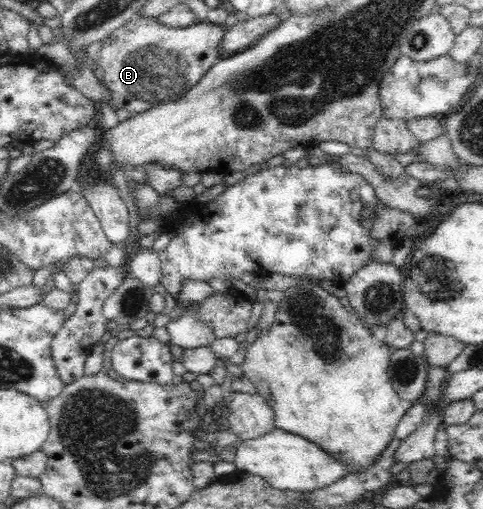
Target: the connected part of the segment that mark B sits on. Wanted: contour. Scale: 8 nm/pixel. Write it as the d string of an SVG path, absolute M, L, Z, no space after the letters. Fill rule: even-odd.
M140 17L128 21L102 40L93 42L87 55L96 66L104 70L103 84L109 90L111 103L128 112L144 112L158 104L176 101L190 90L208 72L208 69L220 59L218 44L224 36L225 25L210 22L197 22L184 28L170 28L156 21L155 17Z

